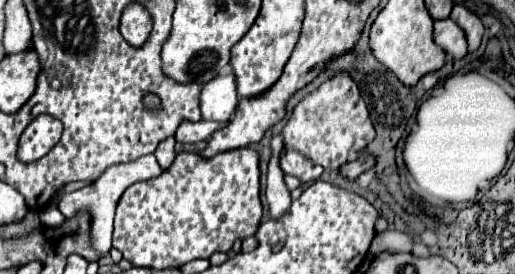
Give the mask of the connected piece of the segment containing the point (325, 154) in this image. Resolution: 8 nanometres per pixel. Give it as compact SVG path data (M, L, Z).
M336 74L324 82L316 92L308 94L288 118L286 128L282 130L284 146L296 148L300 154L310 158L322 168L340 168L348 162L350 150L360 152L374 140L374 126L366 104L358 92L356 82L348 74Z

